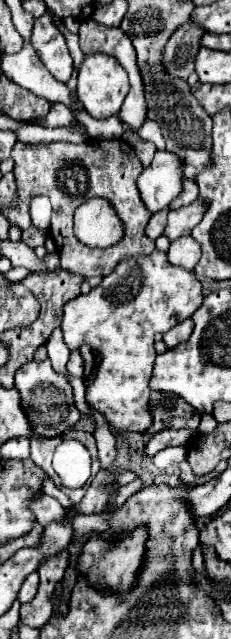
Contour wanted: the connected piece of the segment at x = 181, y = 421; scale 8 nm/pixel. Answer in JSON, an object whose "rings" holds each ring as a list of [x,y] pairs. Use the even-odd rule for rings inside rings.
{"rings":[[[152,392],[150,408],[152,408],[152,428],[148,428],[148,432],[142,432],[146,438],[166,428],[198,428],[200,424],[200,414],[196,412],[196,408],[184,404],[180,396]]]}

